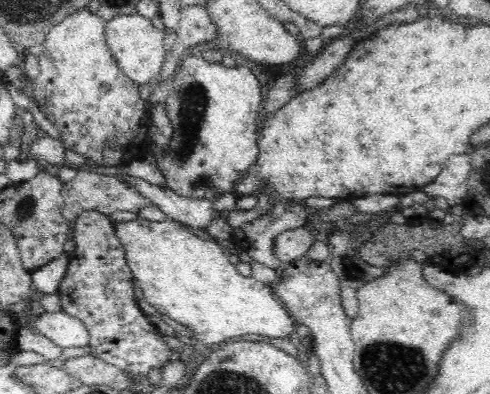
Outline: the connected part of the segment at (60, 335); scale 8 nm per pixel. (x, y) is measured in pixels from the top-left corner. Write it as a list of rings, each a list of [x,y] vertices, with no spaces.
[[[64,311],[44,312],[32,319],[30,325],[62,349],[90,345],[90,334],[84,322]]]

